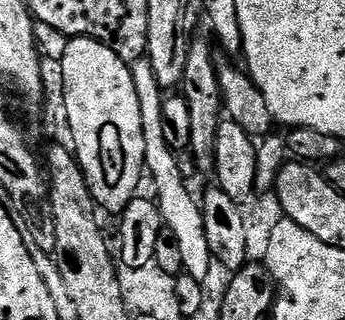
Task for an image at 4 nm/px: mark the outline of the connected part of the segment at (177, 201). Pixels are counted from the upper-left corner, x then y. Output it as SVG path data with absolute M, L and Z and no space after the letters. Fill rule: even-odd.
M143 57L132 63L134 73L134 84L140 101L140 113L144 125L144 145L146 146L145 170L154 178L154 187L158 190L156 202L158 212L162 214L162 222L165 230L174 234L178 242L177 258L182 259L185 274L206 281L210 275L210 254L208 236L205 232L205 217L203 215L203 204L190 192L186 179L182 176L182 167L178 164L179 156L168 145L168 137L164 137L164 109L162 101L164 88L158 84L156 73L149 58Z

